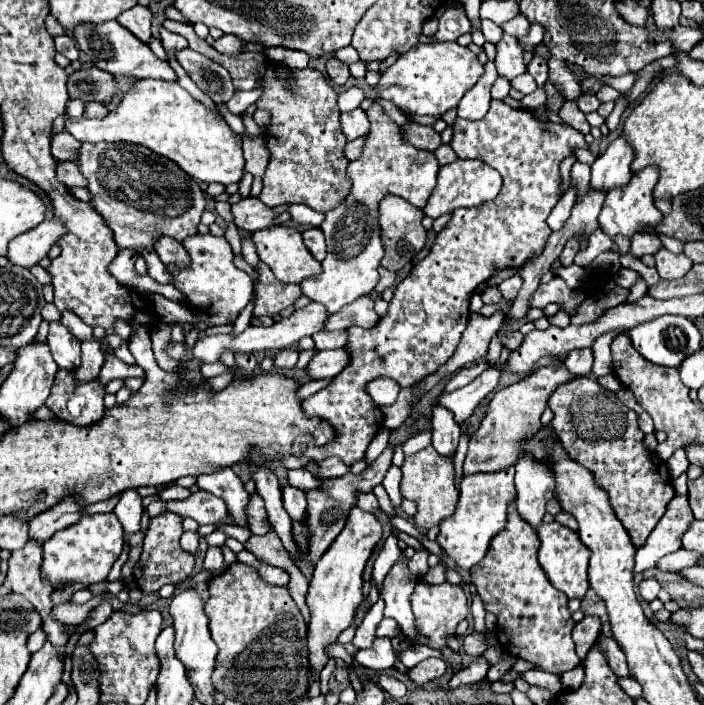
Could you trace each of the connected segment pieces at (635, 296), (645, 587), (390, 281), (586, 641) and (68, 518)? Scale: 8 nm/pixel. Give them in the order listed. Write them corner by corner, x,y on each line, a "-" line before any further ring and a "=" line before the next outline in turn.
640,279
640,281
636,281
636,283
634,283
634,287
630,289
630,295
628,295
626,303
636,303
636,301
638,301
638,299
642,299
646,293
648,293
648,285
646,285
646,281
644,281
644,279
=
650,577
650,579
642,579
642,581
638,583
638,593
640,593
640,597
642,597
644,601
652,601
652,599
656,599
658,591
660,591
660,583
658,583
654,577
=
382,267
378,273
380,273
380,281
378,281
378,285
376,285
376,293
382,293
384,289
396,285
396,273
392,273
392,271
384,269
384,267
=
590,615
590,617
584,617
580,623
576,623
576,627
572,631
572,637
574,637
576,653
578,653
580,659
586,657
590,647
596,643
598,635
600,635
600,619
598,617
=
66,497
60,505
36,515
32,521
30,521
30,529
28,529
28,537
38,541
38,543
44,543
46,539
50,539
56,531
64,529
64,527
70,527
72,523
76,523
80,517
82,517
82,505
78,505
76,499
72,497

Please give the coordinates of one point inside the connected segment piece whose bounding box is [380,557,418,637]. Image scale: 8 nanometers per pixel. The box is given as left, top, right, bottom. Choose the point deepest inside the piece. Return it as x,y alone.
396,589

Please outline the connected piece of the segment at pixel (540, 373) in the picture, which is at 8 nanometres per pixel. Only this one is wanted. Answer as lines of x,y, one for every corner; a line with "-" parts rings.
550,365
550,367
540,367
522,381
498,391
492,397
490,409
482,419
478,431
472,435
468,443
468,455
464,459
464,475
472,475
480,471
482,473
500,471
508,465
514,465
520,457
522,439
528,439
528,433
532,435
536,429
542,427
540,415
548,407
550,395
556,391
558,385
568,383
572,379
576,379
576,375
572,375
564,365

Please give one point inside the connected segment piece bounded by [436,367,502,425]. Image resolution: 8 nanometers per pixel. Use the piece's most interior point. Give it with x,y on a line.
462,402

